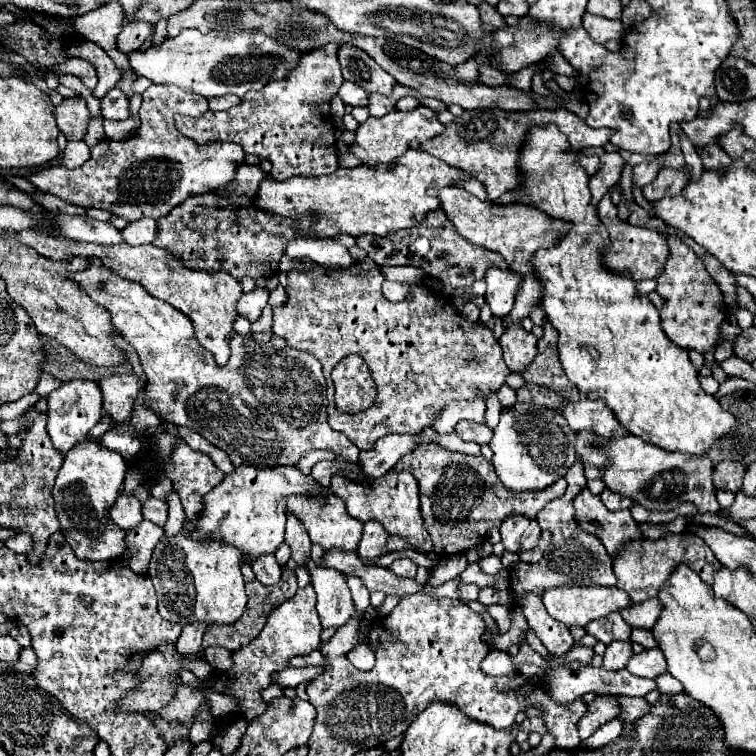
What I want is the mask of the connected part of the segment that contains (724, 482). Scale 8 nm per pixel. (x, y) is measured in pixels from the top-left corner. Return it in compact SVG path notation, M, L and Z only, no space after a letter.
M719 462L713 468L713 486L717 490L739 492L741 490L743 472L745 472L745 466L739 464L739 462Z

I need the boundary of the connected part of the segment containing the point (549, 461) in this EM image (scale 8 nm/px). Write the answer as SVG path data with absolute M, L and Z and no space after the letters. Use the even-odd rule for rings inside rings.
M515 404L509 412L501 414L501 422L493 432L495 432L495 436L489 442L489 446L495 454L493 456L495 472L501 478L501 482L513 492L537 492L537 490L551 486L553 482L557 482L559 478L565 476L565 472L569 470L569 466L577 458L577 454L575 454L575 432L569 430L563 416L557 416L555 410L545 408L545 406Z

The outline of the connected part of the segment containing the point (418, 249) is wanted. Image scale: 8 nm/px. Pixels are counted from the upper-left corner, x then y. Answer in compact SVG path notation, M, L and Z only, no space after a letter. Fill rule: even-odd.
M433 210L425 218L425 224L419 224L417 228L407 228L405 232L393 232L393 236L359 236L357 246L367 252L367 256L379 264L379 266L417 266L427 276L449 284L449 286L471 286L473 282L481 280L487 268L501 268L509 272L507 262L497 252L491 252L481 246L469 244L459 232L455 230L453 222L447 218L443 210Z

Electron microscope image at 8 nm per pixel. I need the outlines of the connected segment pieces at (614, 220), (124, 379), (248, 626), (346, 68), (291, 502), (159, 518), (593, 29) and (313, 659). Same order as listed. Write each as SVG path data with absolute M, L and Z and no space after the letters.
M605 194L603 200L599 202L599 218L609 230L609 246L603 252L603 266L609 272L625 274L625 276L631 276L633 280L655 278L661 272L661 268L669 256L669 248L665 248L665 236L663 234L619 220L617 208L611 202L609 194Z
M113 374L99 380L99 388L103 392L103 408L109 416L113 416L119 424L123 424L131 412L135 400L143 394L145 378L137 374Z
M257 580L249 582L247 586L247 608L237 620L237 624L211 624L205 630L203 636L203 648L207 646L225 646L227 650L237 650L241 646L251 644L261 628L265 626L265 620L269 614L285 600L281 588L265 588Z
M341 46L339 62L341 62L343 78L365 88L365 92L369 94L379 92L379 94L389 96L397 84L393 76L389 76L389 72L385 72L379 64L373 64L373 58L361 50Z
M327 490L327 498L323 502L305 500L303 496L287 496L285 504L287 504L287 514L295 514L303 522L313 544L319 544L323 550L337 548L345 552L357 552L357 540L361 538L363 524L347 514L345 504L331 490Z
M147 502L143 506L143 518L151 520L157 526L165 526L165 522L167 522L167 502Z
M589 12L583 14L583 26L585 26L587 34L599 44L605 44L607 40L613 40L613 38L621 38L625 32L625 28L619 20L607 20L607 18L589 14Z
M313 650L307 656L297 656L297 658L291 660L291 666L325 666L327 658L321 656L321 654L323 654L321 650Z

